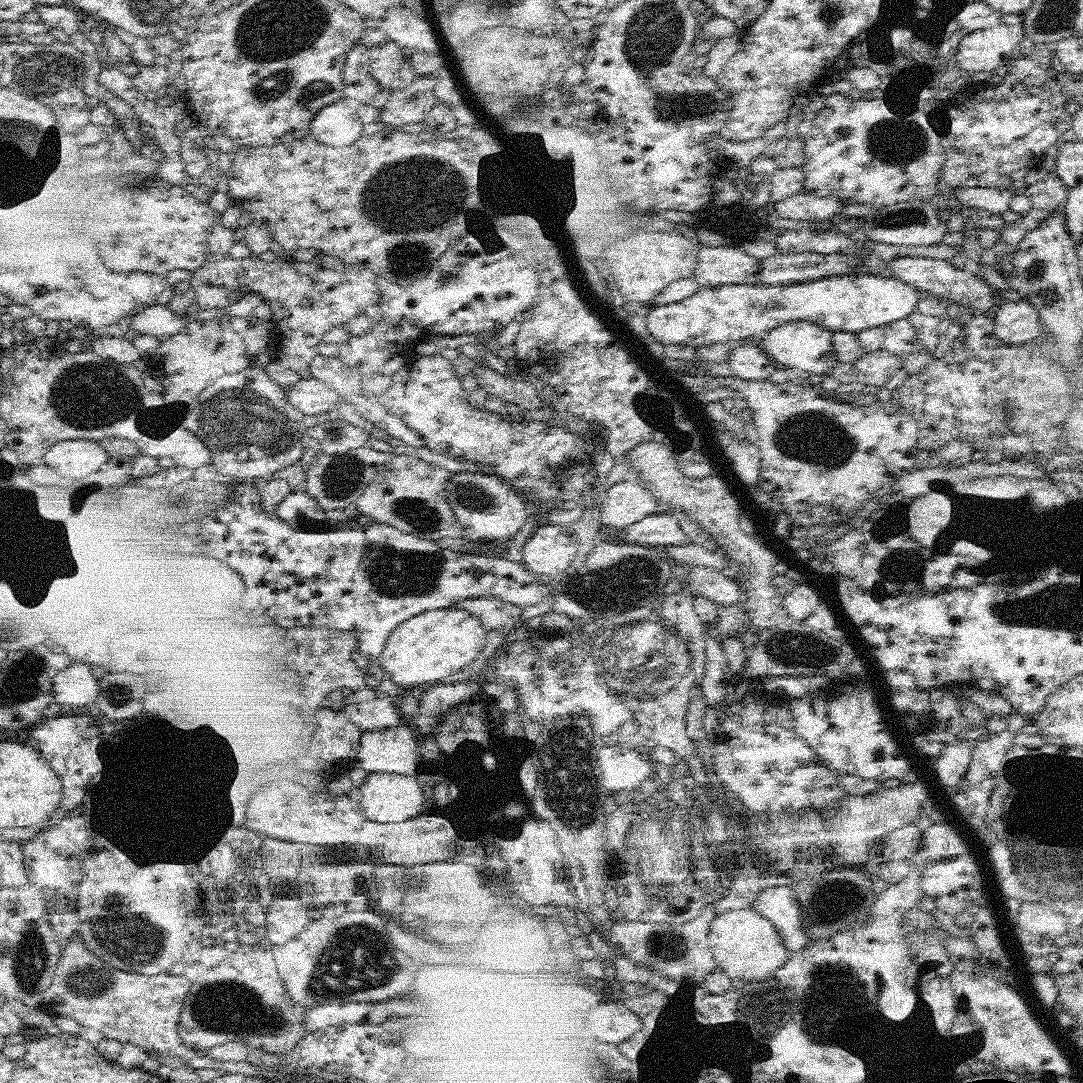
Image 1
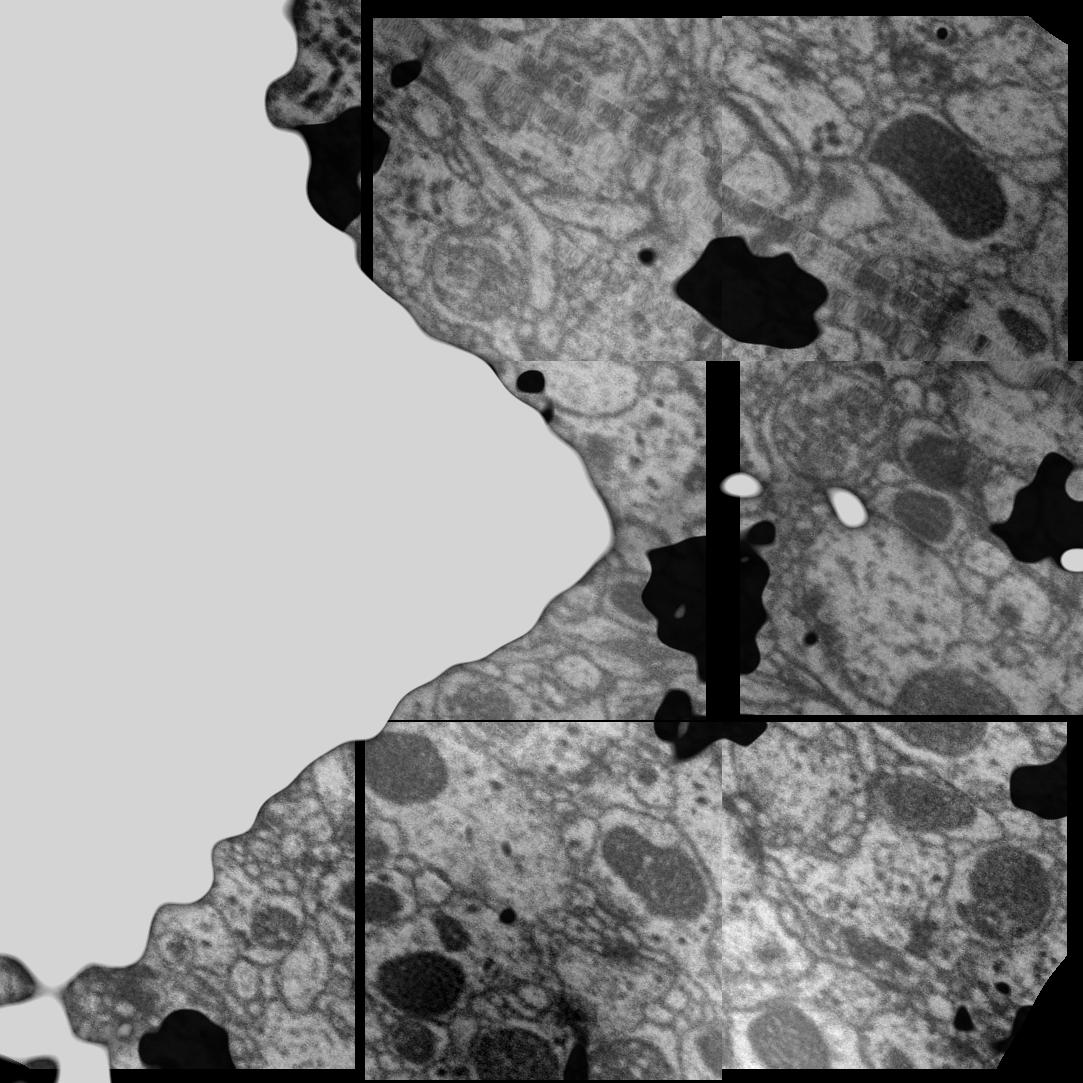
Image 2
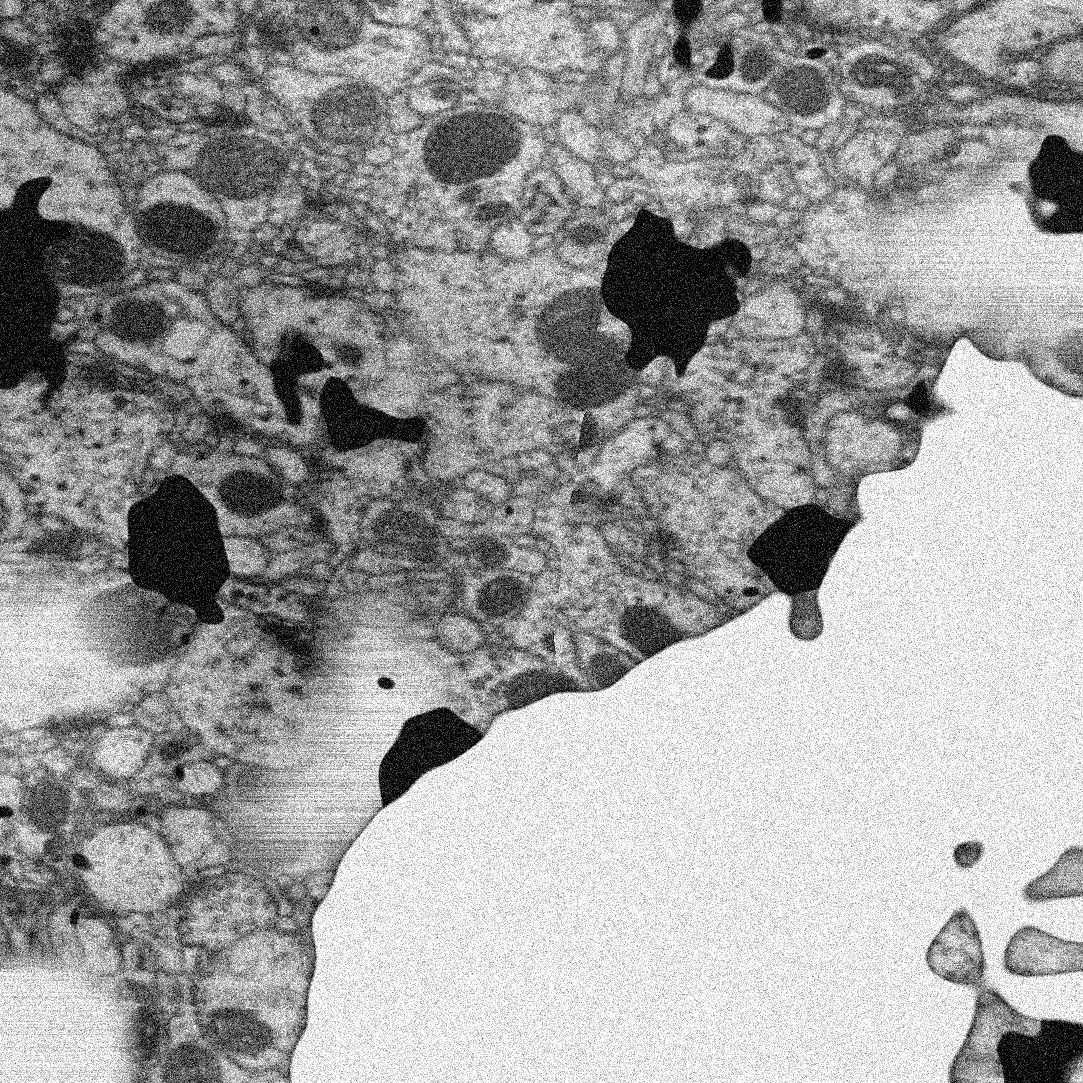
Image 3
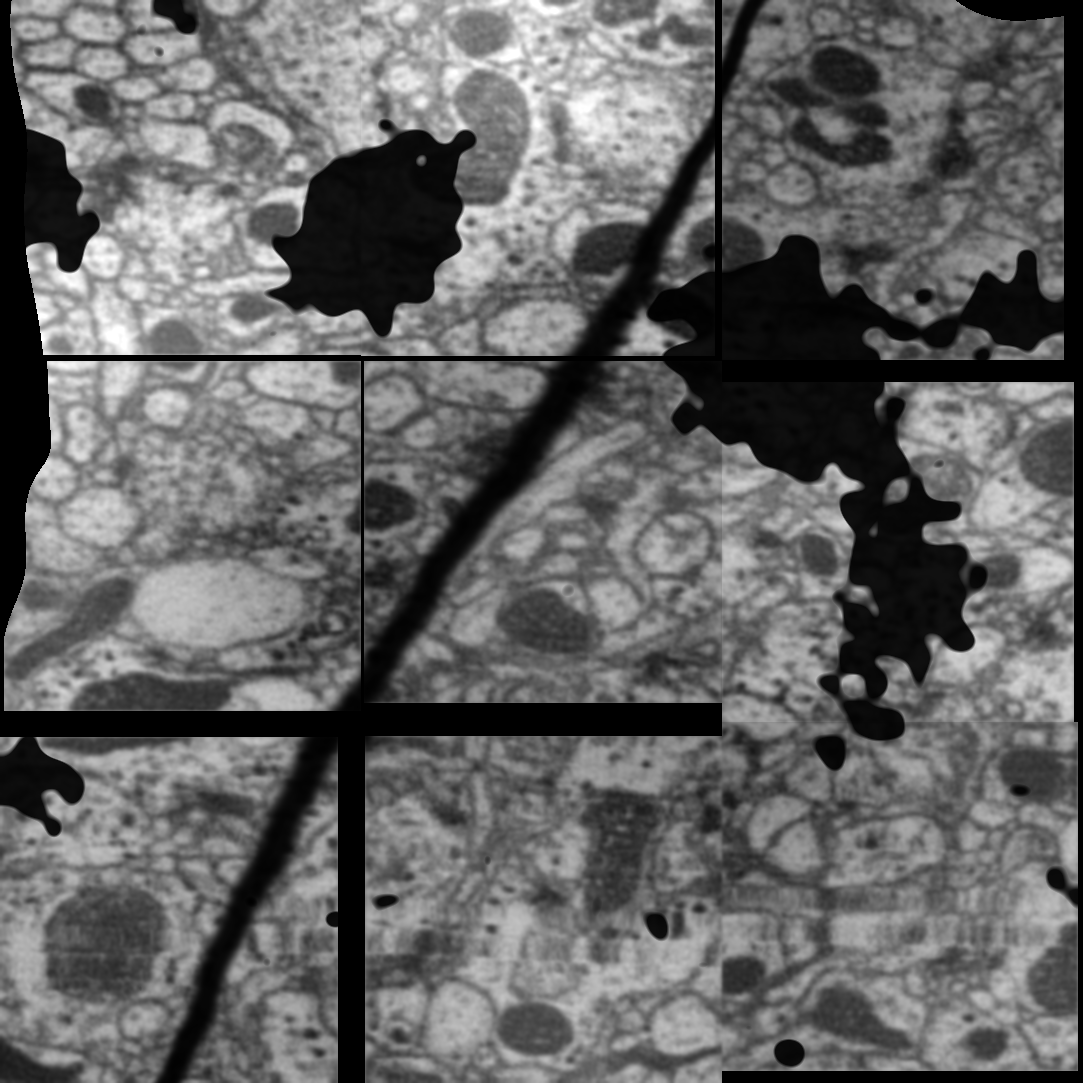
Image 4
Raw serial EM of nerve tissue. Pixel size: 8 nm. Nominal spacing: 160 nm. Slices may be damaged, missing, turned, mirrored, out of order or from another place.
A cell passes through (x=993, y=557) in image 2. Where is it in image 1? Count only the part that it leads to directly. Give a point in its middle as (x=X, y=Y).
(x=75, y=687)

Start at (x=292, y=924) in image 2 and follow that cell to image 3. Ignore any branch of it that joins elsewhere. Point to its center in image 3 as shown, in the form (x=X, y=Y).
(x=711, y=182)

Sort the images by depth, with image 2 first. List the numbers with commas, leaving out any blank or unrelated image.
2, 3, 1, 4

